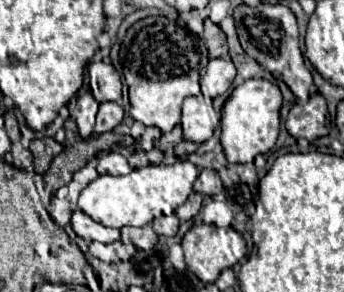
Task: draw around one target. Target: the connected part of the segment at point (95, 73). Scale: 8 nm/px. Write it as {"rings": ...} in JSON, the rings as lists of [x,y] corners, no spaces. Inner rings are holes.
{"rings":[[[91,62],[89,78],[91,78],[91,92],[97,102],[121,100],[121,78],[109,62]]]}

